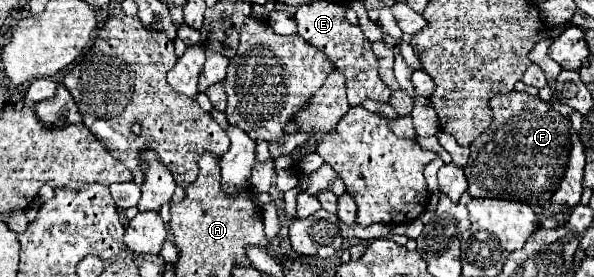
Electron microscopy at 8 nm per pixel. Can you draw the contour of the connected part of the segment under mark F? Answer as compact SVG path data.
M508 92L508 94L496 94L490 100L490 108L494 112L494 120L486 132L482 132L472 144L470 144L470 160L464 168L468 178L468 192L474 198L504 198L504 200L516 200L524 202L528 206L544 206L550 202L552 194L558 190L566 166L568 156L572 150L570 142L570 126L568 118L560 112L554 112L550 102L540 100L538 96L530 96L526 92Z

